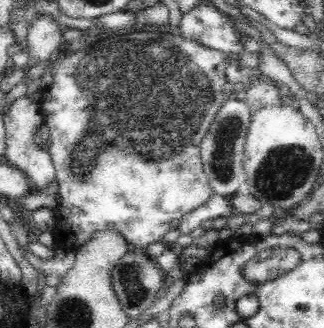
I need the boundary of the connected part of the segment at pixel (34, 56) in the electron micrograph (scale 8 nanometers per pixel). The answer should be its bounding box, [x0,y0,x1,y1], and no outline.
[28,19,63,68]

